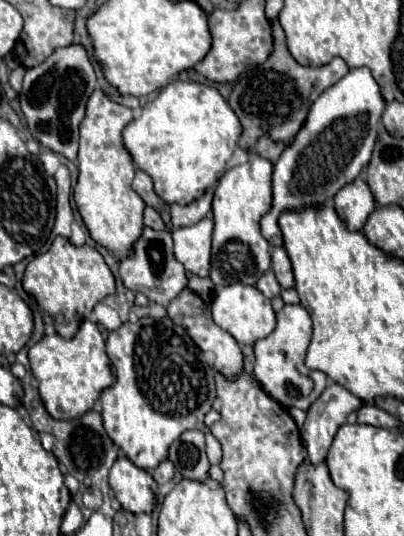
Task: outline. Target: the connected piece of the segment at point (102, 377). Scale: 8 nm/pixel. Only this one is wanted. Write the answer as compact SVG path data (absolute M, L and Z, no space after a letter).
M83 320L79 332L71 340L63 340L59 334L43 336L29 348L31 372L39 382L39 394L47 412L57 420L73 420L89 412L99 394L113 384L115 376L105 352L105 340L91 320Z

